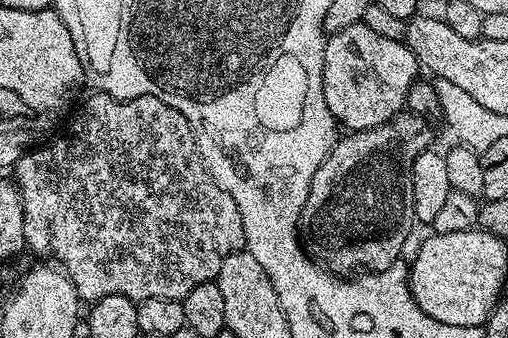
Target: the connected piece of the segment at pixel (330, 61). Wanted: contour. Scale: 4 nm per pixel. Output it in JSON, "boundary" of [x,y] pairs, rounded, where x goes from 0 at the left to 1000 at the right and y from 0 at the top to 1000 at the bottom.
{"boundary":[[[715,65],[673,83],[673,95],[652,104],[638,130],[638,293],[642,296],[642,320],[650,320],[663,364],[685,391],[760,367],[797,322],[811,246],[823,231],[819,207],[823,210],[819,172],[793,121],[760,118],[760,107],[744,107],[744,95],[720,83]]]}

